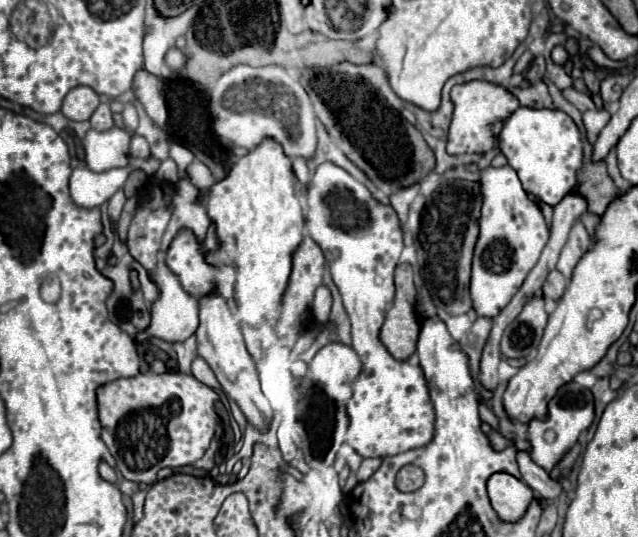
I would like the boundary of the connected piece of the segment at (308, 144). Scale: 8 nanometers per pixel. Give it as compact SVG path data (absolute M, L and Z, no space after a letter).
M281 66L231 68L209 90L209 114L213 116L211 126L219 140L229 140L251 150L259 140L271 136L283 144L287 156L311 158L315 154L317 136L313 104L299 80Z

